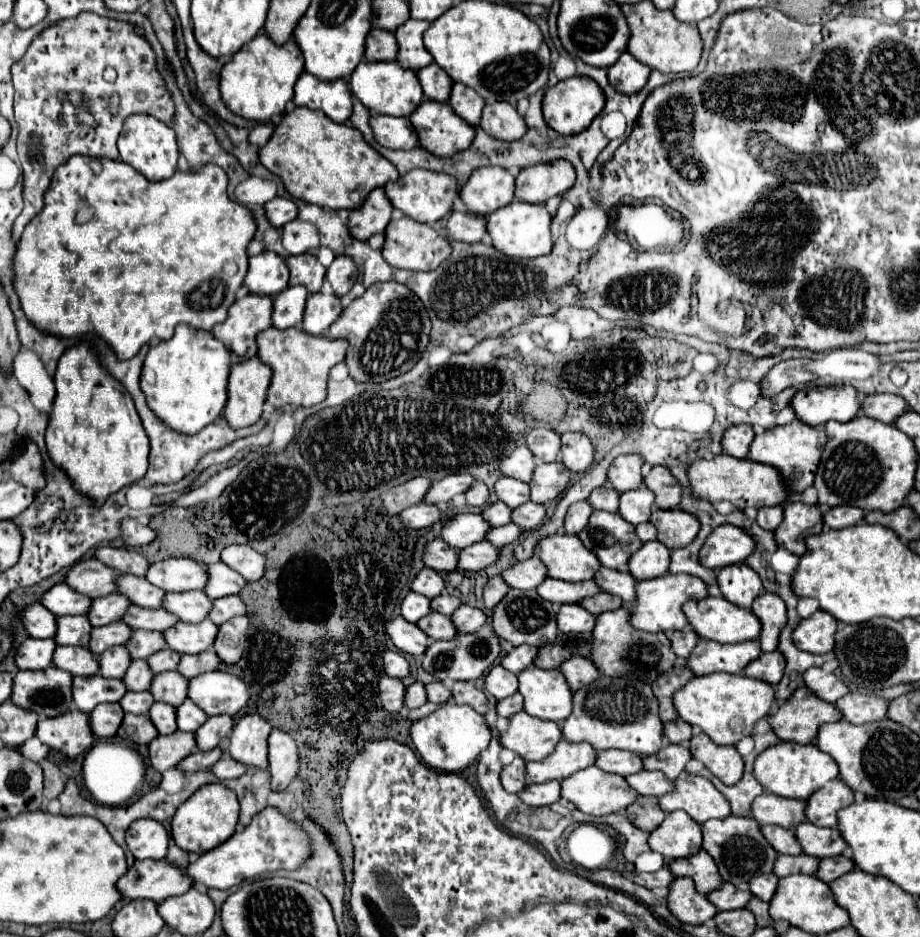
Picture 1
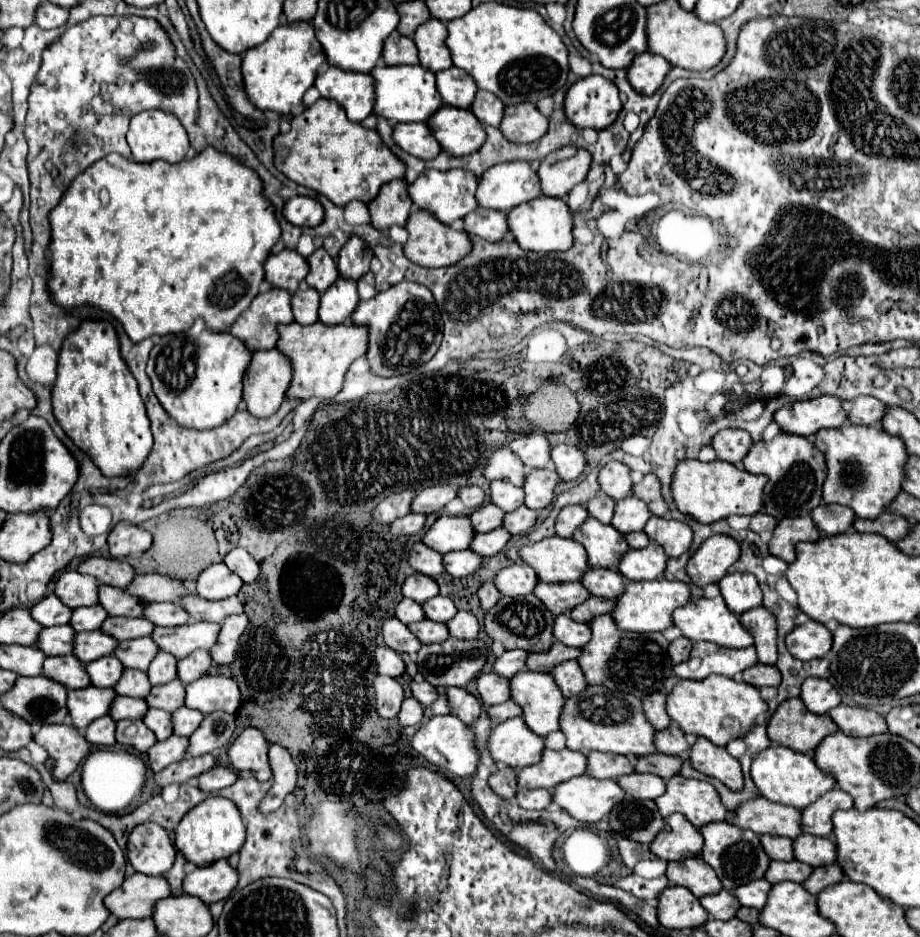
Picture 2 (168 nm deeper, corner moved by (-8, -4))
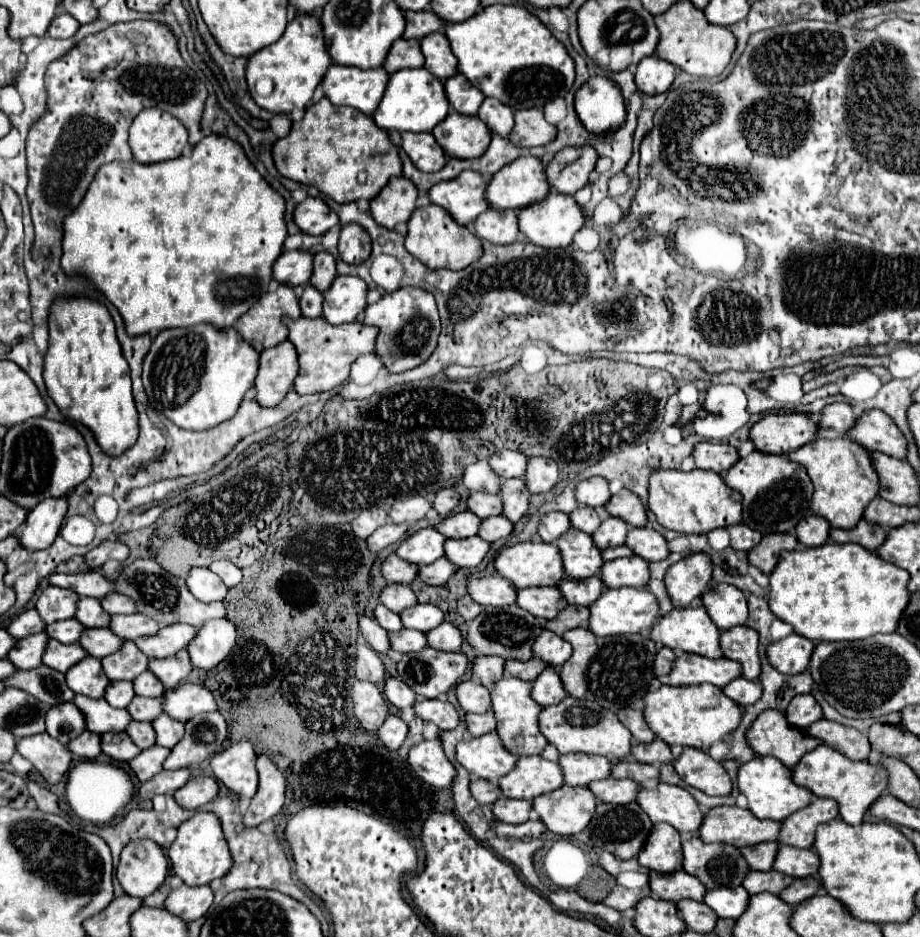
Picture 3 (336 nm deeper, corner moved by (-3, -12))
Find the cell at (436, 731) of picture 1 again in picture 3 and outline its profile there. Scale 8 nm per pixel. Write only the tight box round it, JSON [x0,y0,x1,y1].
[409,741,455,787]

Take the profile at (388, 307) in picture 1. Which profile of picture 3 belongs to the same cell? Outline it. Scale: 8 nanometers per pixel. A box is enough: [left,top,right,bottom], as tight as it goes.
[363,287,441,373]

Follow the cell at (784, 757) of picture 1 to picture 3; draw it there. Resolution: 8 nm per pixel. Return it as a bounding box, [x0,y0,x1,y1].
[737,757,813,821]

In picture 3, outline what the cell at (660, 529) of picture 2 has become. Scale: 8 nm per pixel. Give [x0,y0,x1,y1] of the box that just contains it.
[627,525,669,561]

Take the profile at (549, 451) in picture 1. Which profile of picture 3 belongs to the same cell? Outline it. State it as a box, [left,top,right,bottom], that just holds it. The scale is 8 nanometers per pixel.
[489,449,527,479]

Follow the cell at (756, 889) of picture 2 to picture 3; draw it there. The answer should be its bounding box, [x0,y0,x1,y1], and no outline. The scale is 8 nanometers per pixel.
[703,887,749,919]

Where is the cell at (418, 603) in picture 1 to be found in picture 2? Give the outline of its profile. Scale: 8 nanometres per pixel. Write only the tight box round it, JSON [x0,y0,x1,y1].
[396,599,424,623]

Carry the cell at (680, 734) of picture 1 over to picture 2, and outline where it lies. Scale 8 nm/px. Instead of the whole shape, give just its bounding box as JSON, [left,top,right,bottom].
[656,723,688,755]

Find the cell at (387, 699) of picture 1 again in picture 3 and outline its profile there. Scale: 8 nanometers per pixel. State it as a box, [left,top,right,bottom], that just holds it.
[351,681,387,731]

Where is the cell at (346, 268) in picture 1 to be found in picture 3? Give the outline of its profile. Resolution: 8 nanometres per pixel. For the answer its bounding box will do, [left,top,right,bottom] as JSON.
[339,223,371,263]

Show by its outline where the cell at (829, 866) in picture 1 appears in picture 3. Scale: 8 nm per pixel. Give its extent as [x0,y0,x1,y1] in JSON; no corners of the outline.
[779,877,821,907]

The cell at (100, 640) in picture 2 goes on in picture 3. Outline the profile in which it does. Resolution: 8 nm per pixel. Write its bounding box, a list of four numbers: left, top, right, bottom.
[43,639,87,673]

